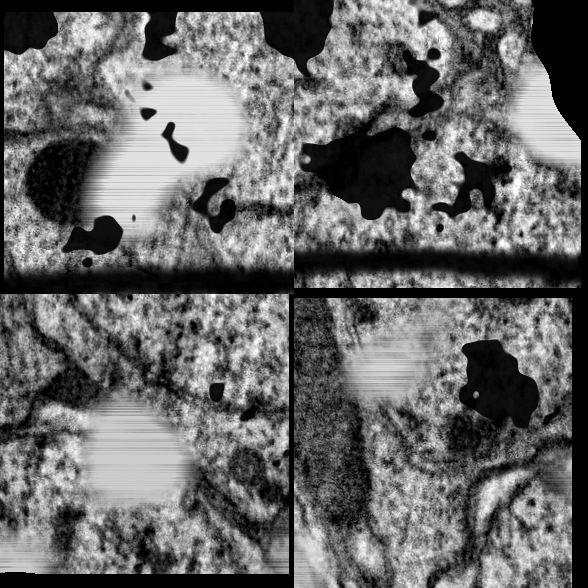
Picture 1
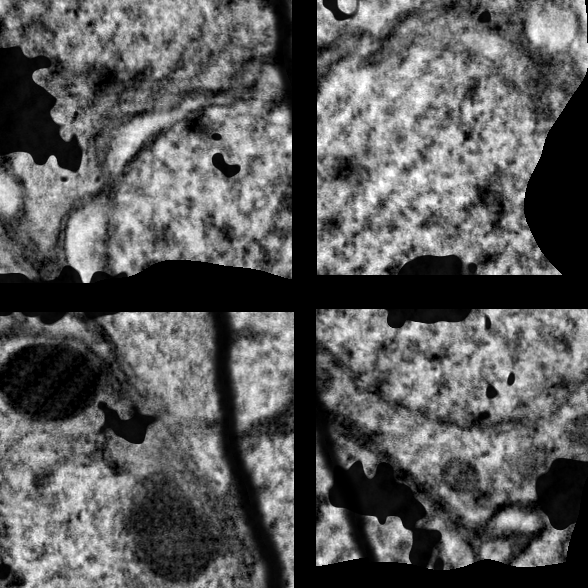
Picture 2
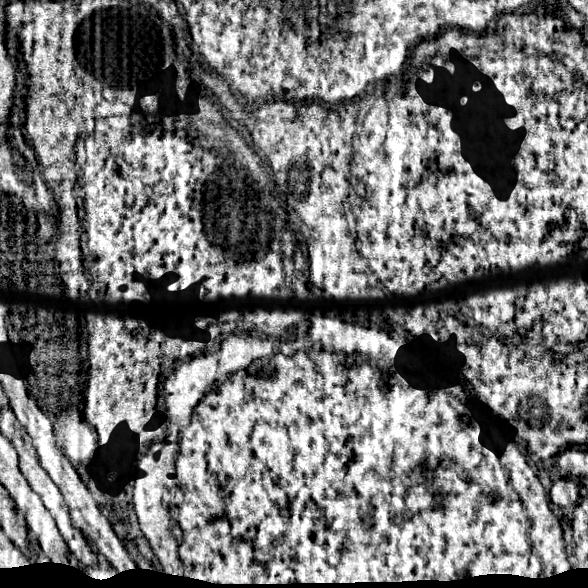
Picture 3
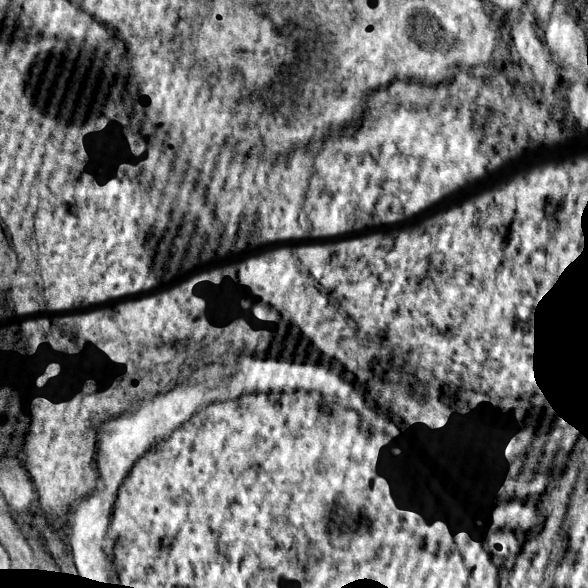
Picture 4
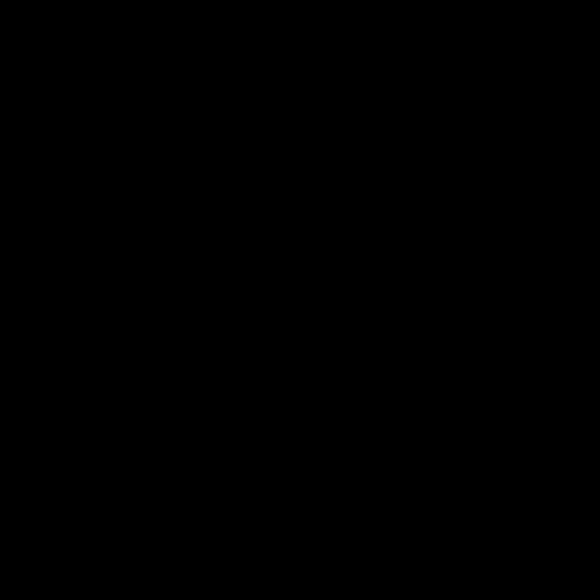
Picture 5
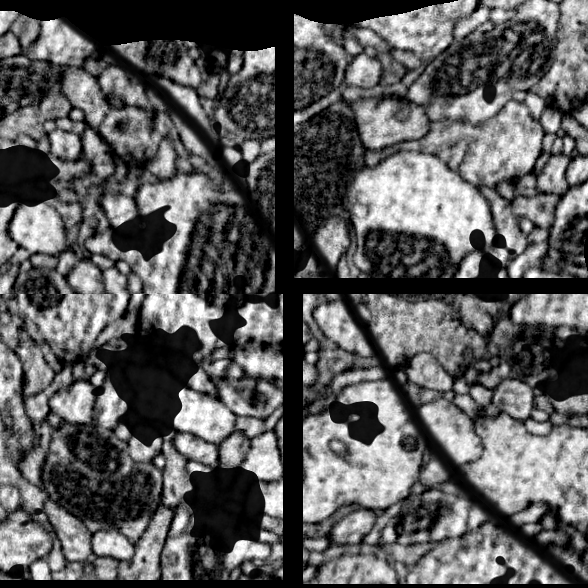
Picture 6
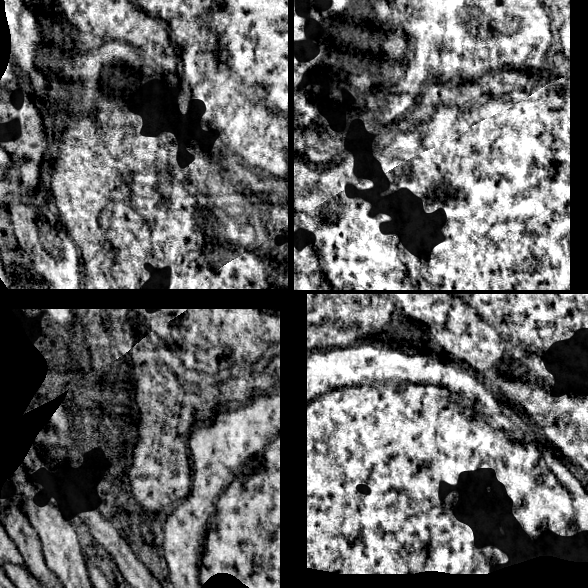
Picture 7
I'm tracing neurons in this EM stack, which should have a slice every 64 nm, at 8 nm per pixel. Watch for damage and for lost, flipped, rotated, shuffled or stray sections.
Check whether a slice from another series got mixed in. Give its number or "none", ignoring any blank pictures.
6

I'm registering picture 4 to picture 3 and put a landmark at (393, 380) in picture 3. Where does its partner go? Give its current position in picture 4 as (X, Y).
(329, 417)

